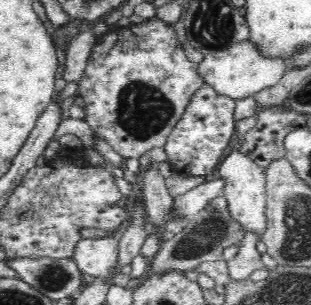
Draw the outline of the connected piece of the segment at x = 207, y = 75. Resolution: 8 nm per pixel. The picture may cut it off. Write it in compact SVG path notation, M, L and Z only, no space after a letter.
M246 40L229 48L203 53L195 70L203 85L207 85L214 93L232 100L242 100L274 85L286 72L287 63L284 59L262 57Z

